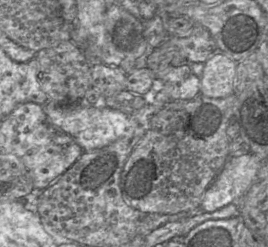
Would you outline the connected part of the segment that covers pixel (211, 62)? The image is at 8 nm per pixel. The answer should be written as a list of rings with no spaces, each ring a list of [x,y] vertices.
[[[217,53],[204,63],[200,77],[200,95],[225,98],[233,95],[237,62],[224,53]]]

